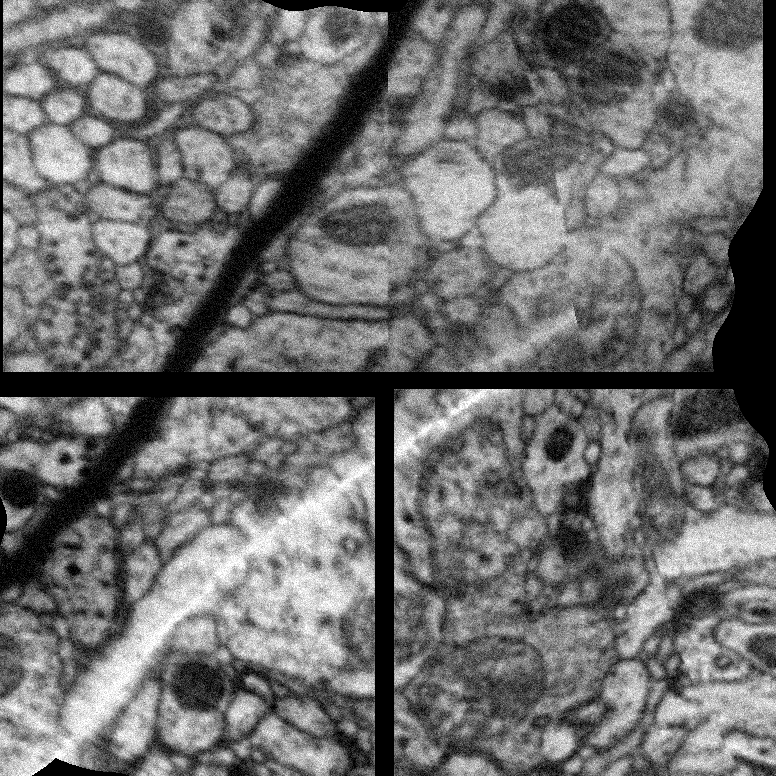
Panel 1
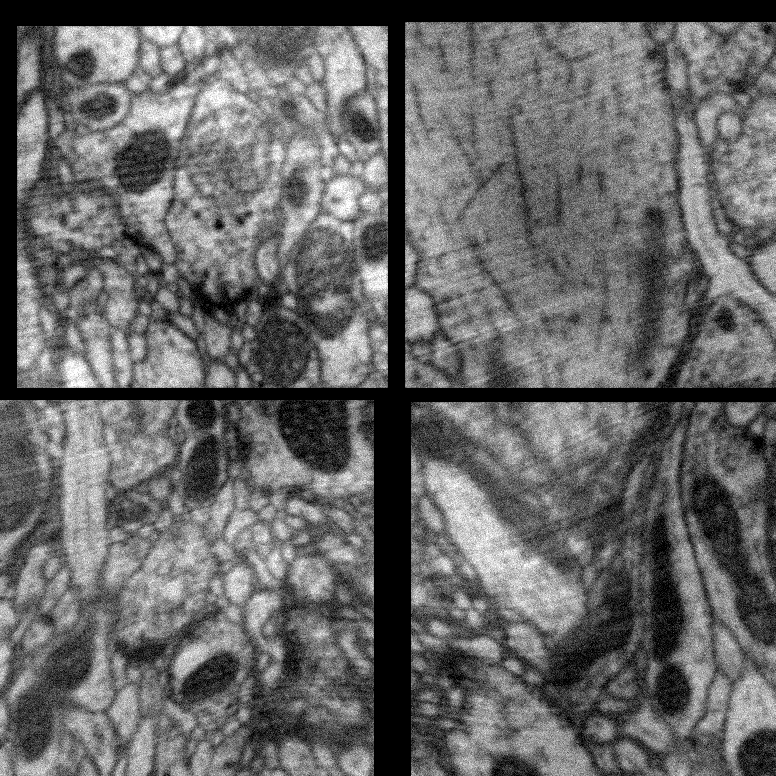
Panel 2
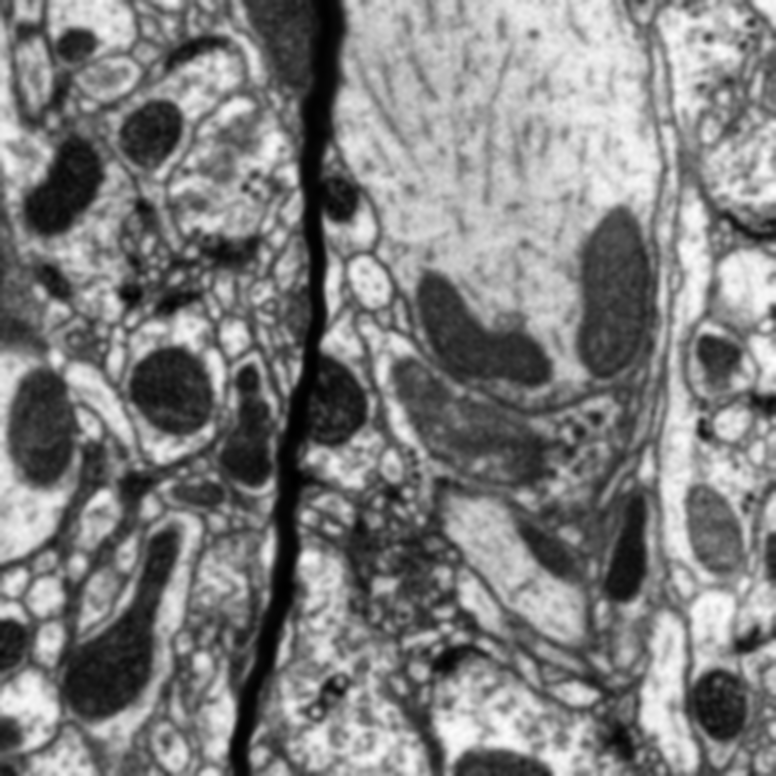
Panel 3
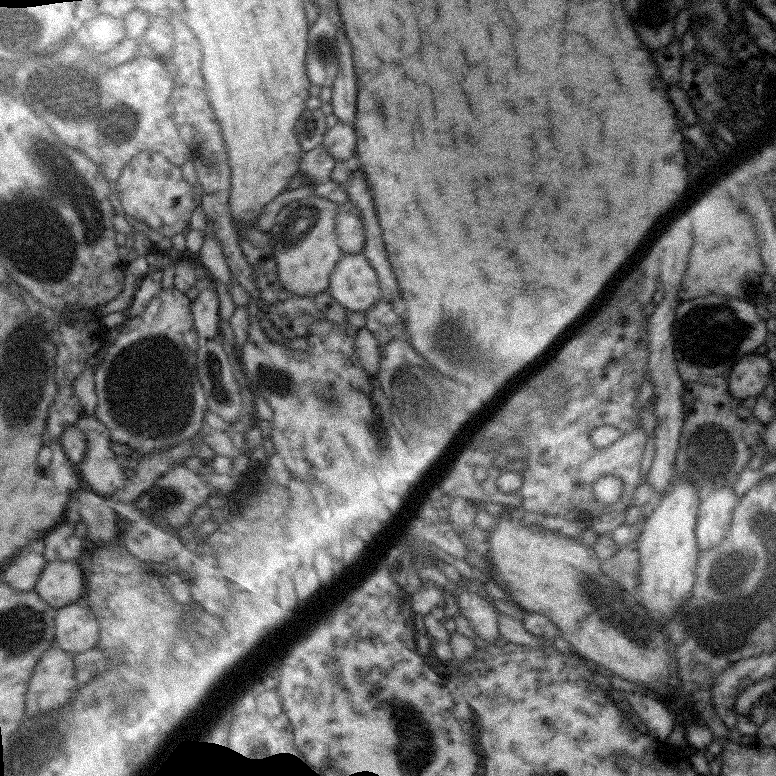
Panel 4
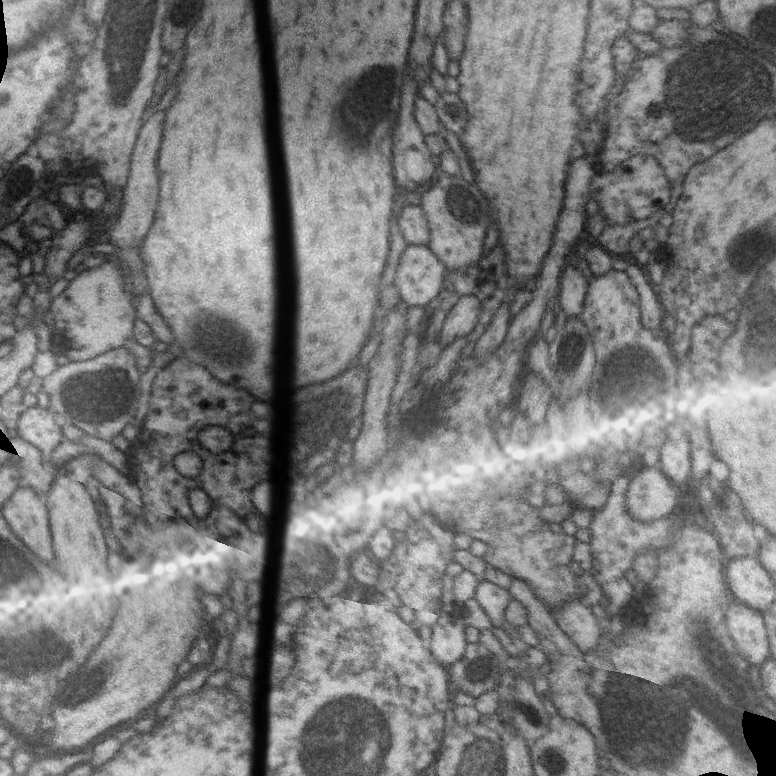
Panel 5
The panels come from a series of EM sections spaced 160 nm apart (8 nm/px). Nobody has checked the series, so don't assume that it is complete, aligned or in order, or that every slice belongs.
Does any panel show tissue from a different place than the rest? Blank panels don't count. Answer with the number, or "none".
1

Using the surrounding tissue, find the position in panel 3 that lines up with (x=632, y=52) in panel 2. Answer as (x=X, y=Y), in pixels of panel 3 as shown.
(x=608, y=23)

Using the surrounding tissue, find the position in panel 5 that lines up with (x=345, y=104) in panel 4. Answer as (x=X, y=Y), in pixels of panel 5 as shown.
(x=421, y=90)

